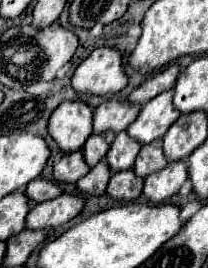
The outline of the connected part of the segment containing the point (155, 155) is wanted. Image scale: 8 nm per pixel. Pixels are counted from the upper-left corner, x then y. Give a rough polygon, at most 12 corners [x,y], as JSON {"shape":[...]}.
{"shape":[[162,140],[144,144],[134,172],[146,178],[168,164]]}

